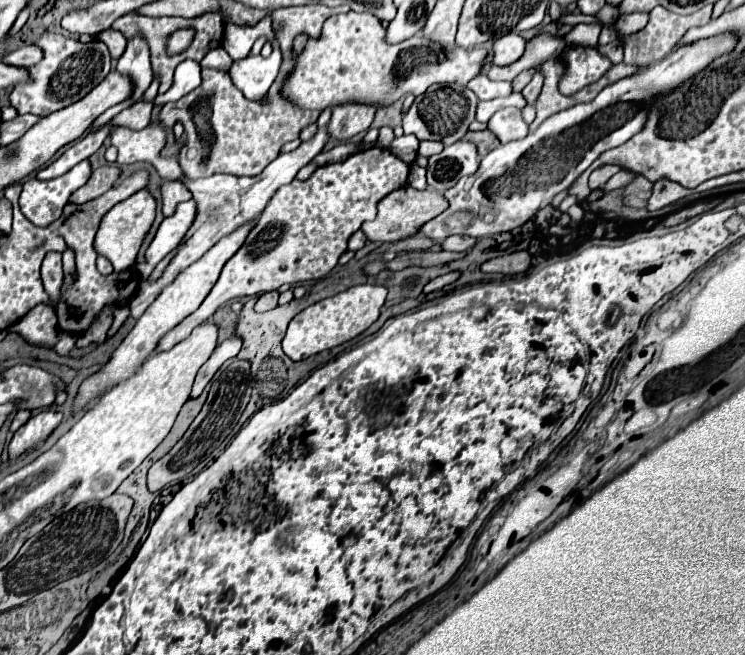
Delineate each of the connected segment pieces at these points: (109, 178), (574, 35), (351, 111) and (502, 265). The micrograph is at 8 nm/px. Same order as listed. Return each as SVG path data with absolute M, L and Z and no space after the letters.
M116 163L106 165L106 167L98 167L94 169L94 173L90 175L90 179L86 181L86 185L82 185L80 189L76 189L70 197L70 203L86 203L92 201L96 197L100 197L102 193L106 193L108 189L114 187L116 179L120 177L120 167Z
M578 23L570 29L570 33L566 33L566 43L570 45L596 45L598 43L598 35L600 35L602 23L594 23L594 25L586 25L586 23Z
M340 105L332 111L332 119L328 123L330 139L348 141L366 131L374 119L374 113L376 109L372 105Z
M514 251L510 255L502 255L496 259L490 259L482 265L482 271L486 273L502 273L502 275L518 275L524 273L530 267L530 253L528 251Z

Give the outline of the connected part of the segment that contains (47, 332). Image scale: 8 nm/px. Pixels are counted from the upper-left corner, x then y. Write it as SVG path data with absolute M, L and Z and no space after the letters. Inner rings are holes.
M36 305L10 331L20 333L30 343L56 345L60 339L56 313L48 305Z

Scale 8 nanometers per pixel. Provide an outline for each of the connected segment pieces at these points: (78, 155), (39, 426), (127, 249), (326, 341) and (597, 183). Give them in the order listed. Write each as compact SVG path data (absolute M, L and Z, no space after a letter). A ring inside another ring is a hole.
M106 123L106 125L100 127L98 131L88 133L88 135L84 135L82 139L74 141L56 161L52 161L48 167L40 169L36 177L38 177L38 179L54 179L54 177L58 177L58 175L68 173L76 163L80 163L82 159L86 159L86 157L90 157L92 153L96 153L98 147L104 143L104 139L110 135L110 131L112 131L112 123Z
M20 409L10 425L10 431L16 431L8 445L10 459L26 453L36 443L44 441L58 427L58 423L64 417L60 411L54 411L54 409L44 409L44 411L34 413L32 417L30 415L32 415L32 409Z
M138 191L132 197L116 203L100 221L96 239L94 239L94 249L98 255L104 255L106 259L110 259L110 263L114 265L114 271L126 271L134 265L136 253L142 245L144 235L148 233L152 221L154 221L154 211L156 211L156 201L148 191Z
M354 285L334 297L328 297L324 301L318 301L294 317L286 329L286 335L282 339L282 349L284 353L294 359L306 359L310 355L316 355L324 349L332 349L362 331L366 331L380 315L380 309L386 301L386 287L380 285Z
M604 165L594 170L588 180L591 190L602 188L605 183L622 168L618 165Z

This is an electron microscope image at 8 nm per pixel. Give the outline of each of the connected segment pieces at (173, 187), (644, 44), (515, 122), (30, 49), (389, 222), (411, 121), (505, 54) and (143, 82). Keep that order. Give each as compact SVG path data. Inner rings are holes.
M180 179L178 181L162 181L160 193L162 193L162 205L164 205L162 211L164 211L164 215L174 213L176 205L180 201L188 201L190 199L190 191Z
M706 5L700 11L692 13L692 15L676 15L670 13L668 9L662 7L654 7L650 11L650 21L644 29L640 29L638 33L628 35L626 39L622 39L622 47L624 47L624 63L628 65L636 65L636 67L646 67L652 61L658 61L658 57L664 57L666 53L670 53L670 49L674 49L678 45L678 41L684 37L684 33L694 27L694 25L704 25L706 21L710 21L712 17L712 7L714 5Z
M504 107L496 111L488 121L488 129L498 137L500 143L510 143L528 135L528 125L522 119L522 111L516 107Z
M26 45L26 47L20 47L12 53L8 53L2 61L8 63L8 65L16 65L16 67L32 67L36 63L42 61L42 49L38 45Z
M400 187L400 189L392 191L392 193L388 193L388 197L378 203L376 219L370 221L370 223L368 221L362 223L362 231L366 233L366 237L370 241L378 241L378 243L398 241L398 239L404 239L408 235L416 235L418 225L434 219L446 207L448 207L448 201L438 191L430 191L430 189L418 191L414 187Z
M434 83L426 89L426 93L418 95L412 103L412 107L406 111L402 119L402 129L404 133L414 133L420 141L432 139L432 141L442 141L444 145L452 145L462 135L468 131L468 125L474 121L476 115L476 103L478 99L474 93L458 83Z
M508 33L506 37L494 39L494 65L510 65L524 53L526 41L518 33Z
M132 39L128 41L128 47L124 55L118 59L116 71L122 75L128 75L130 81L134 81L134 91L132 91L132 103L140 101L148 85L152 83L152 69L150 69L150 53L148 45L142 39Z

